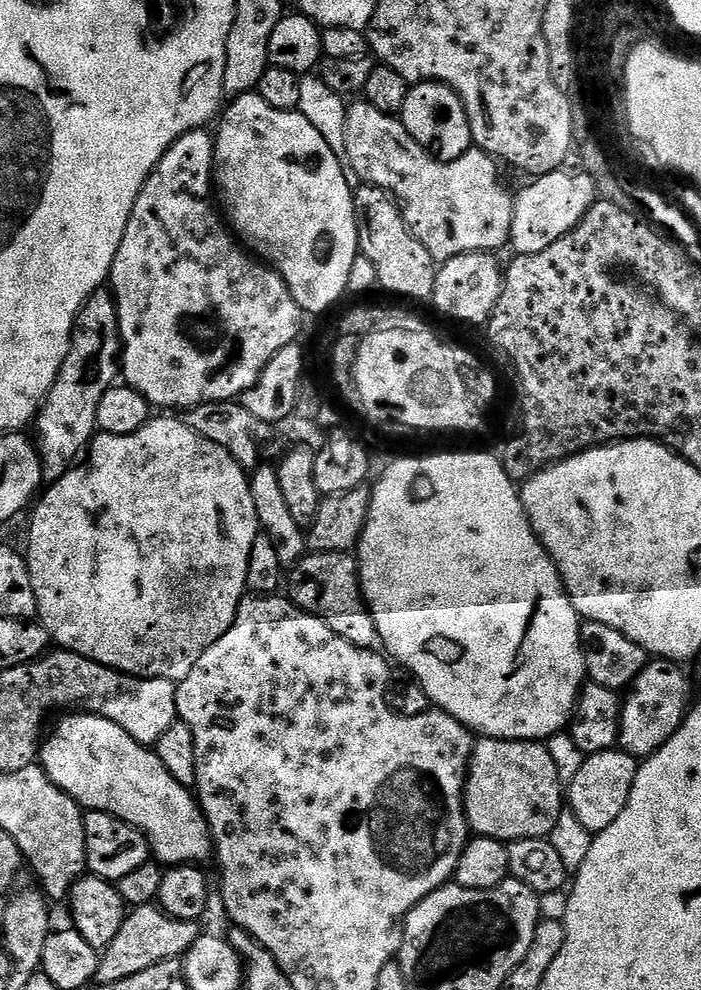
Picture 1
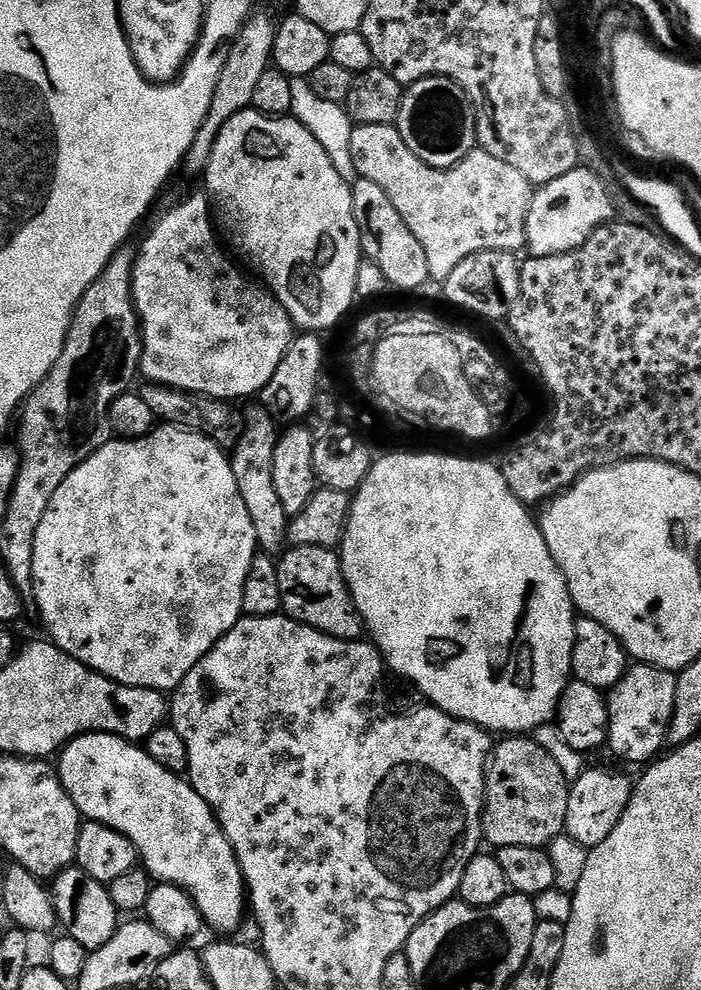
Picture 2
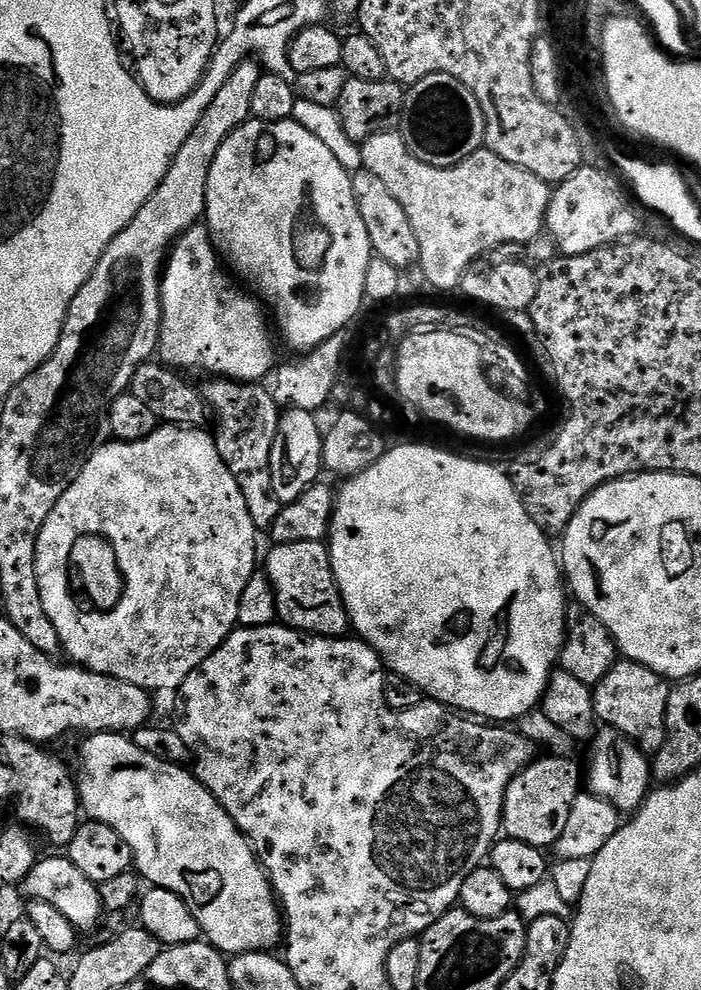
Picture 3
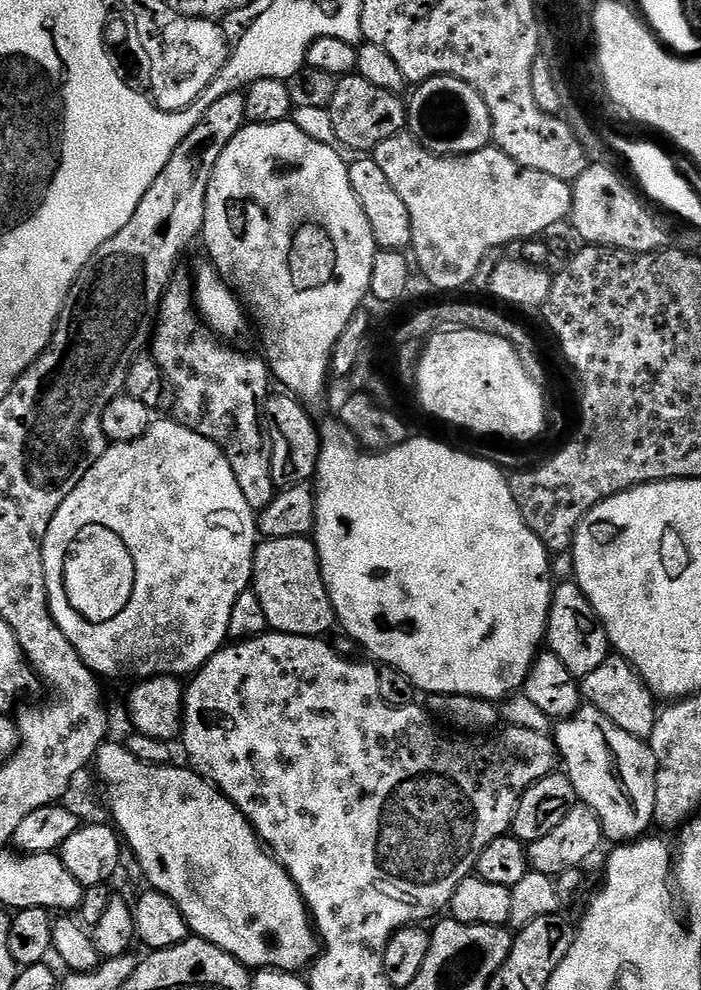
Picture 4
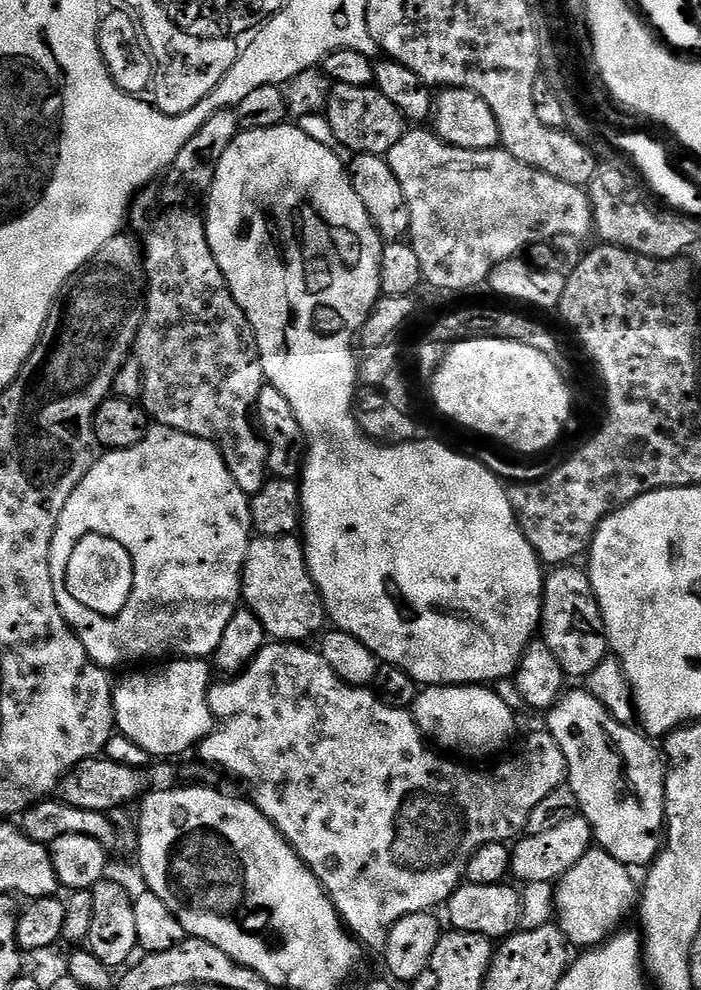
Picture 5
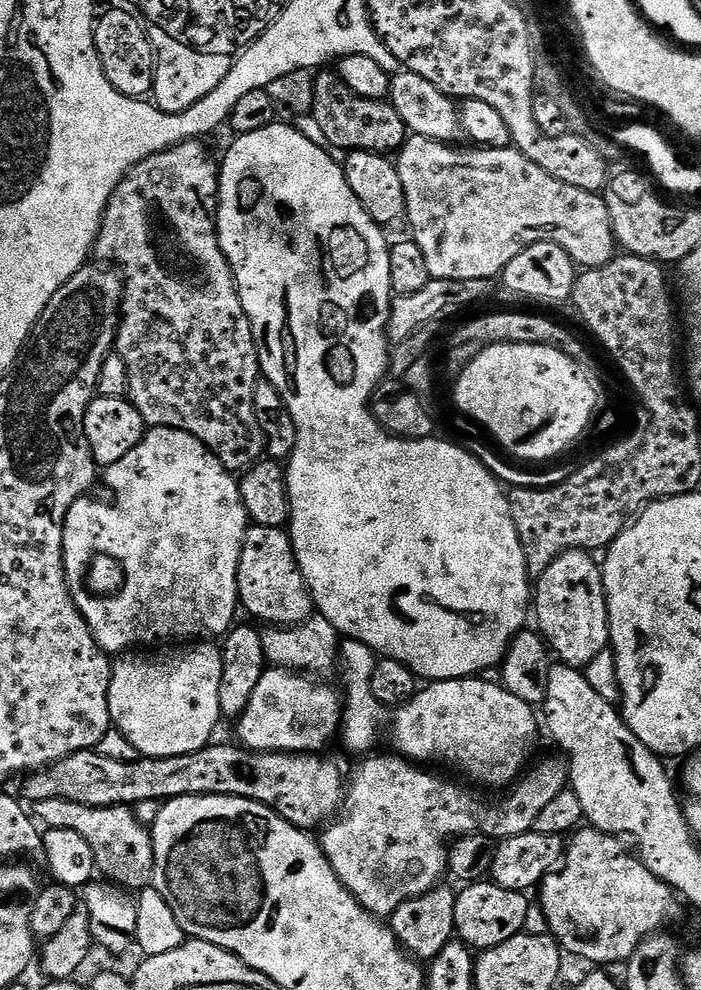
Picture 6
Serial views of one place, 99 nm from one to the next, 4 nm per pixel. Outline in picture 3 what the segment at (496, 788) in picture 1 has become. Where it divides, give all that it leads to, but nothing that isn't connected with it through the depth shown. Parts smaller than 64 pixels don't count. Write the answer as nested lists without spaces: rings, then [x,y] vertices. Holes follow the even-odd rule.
[[[544,754],[513,778],[504,795],[502,832],[507,839],[545,850],[556,845],[558,838],[562,838],[562,830],[566,830],[566,822],[570,822],[570,810],[576,797],[582,791],[582,768],[575,762],[572,758]]]

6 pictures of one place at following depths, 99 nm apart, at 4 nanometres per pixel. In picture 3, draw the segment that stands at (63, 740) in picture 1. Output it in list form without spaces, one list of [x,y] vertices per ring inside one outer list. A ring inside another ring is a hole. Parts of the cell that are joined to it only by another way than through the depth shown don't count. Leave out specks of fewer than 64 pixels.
[[[98,732],[89,735],[85,740],[88,741],[80,748],[80,772],[78,768],[80,807],[83,815],[88,820],[97,820],[106,826],[110,826],[110,830],[118,830],[118,834],[130,846],[135,871],[151,887],[170,890],[174,894],[178,894],[178,898],[182,898],[186,902],[190,914],[194,914],[203,939],[211,944],[213,948],[217,948],[225,954],[267,952],[275,949],[275,944],[277,947],[281,943],[284,934],[282,913],[276,899],[276,893],[272,890],[272,884],[268,881],[268,873],[261,866],[256,850],[252,847],[251,840],[248,840],[240,833],[240,828],[234,822],[234,818],[230,818],[230,814],[226,814],[226,810],[218,802],[218,798],[214,798],[214,794],[210,794],[210,790],[206,790],[206,786],[202,786],[202,782],[196,779],[195,775],[187,767],[171,764],[170,762],[162,762],[158,758],[150,758],[150,754],[138,750],[138,746],[134,746],[134,742],[127,735],[119,732]]]

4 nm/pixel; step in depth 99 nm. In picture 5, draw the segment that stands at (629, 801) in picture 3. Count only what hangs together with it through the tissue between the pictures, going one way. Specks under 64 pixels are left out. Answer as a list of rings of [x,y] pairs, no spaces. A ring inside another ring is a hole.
[[[587,690],[580,692],[565,691],[560,700],[546,713],[546,730],[562,746],[562,754],[566,754],[568,767],[567,787],[574,790],[580,803],[580,815],[590,822],[592,839],[604,851],[611,854],[618,862],[627,864],[633,869],[643,869],[651,865],[664,842],[664,799],[666,786],[664,774],[666,761],[661,749],[656,748],[651,739],[643,731],[631,724],[618,722]]]

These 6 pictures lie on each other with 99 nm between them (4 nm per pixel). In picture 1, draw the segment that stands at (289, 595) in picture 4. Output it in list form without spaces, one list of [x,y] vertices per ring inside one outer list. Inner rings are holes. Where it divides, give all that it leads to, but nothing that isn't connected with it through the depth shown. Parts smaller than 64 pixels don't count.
[[[314,552],[305,554],[286,576],[286,596],[304,612],[324,620],[346,642],[359,648],[375,649],[380,635],[374,626],[364,591],[360,589],[360,573],[355,555],[347,552]]]

